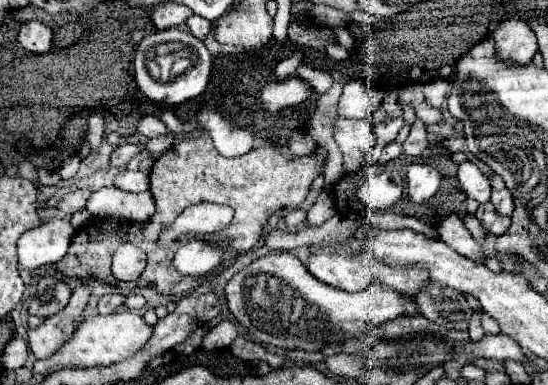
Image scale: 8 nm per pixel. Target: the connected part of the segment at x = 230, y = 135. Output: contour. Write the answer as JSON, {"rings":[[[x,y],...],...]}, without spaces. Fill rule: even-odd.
{"rings":[[[208,103],[200,113],[198,113],[200,125],[210,133],[216,149],[224,157],[240,157],[248,153],[252,145],[252,133],[249,130],[240,128],[229,121],[224,121]]]}

